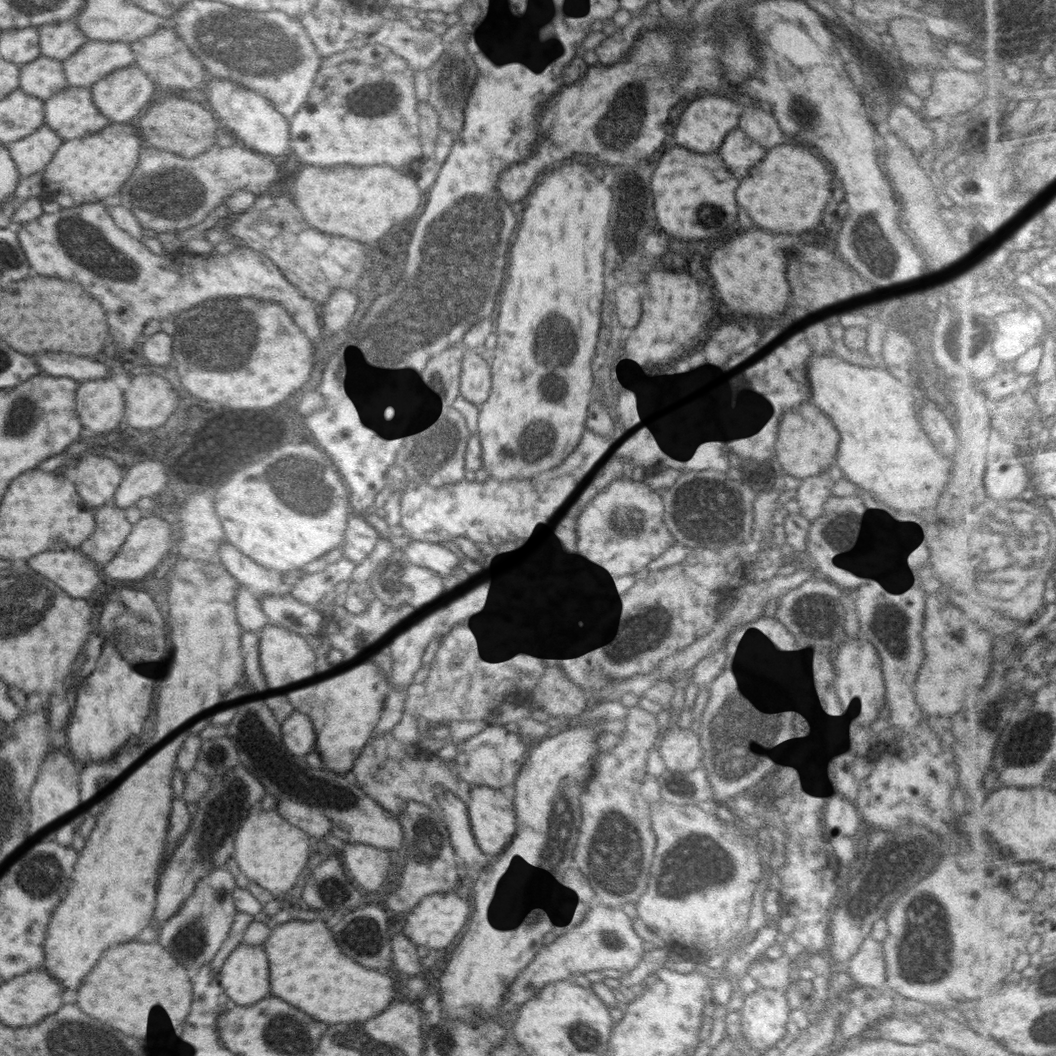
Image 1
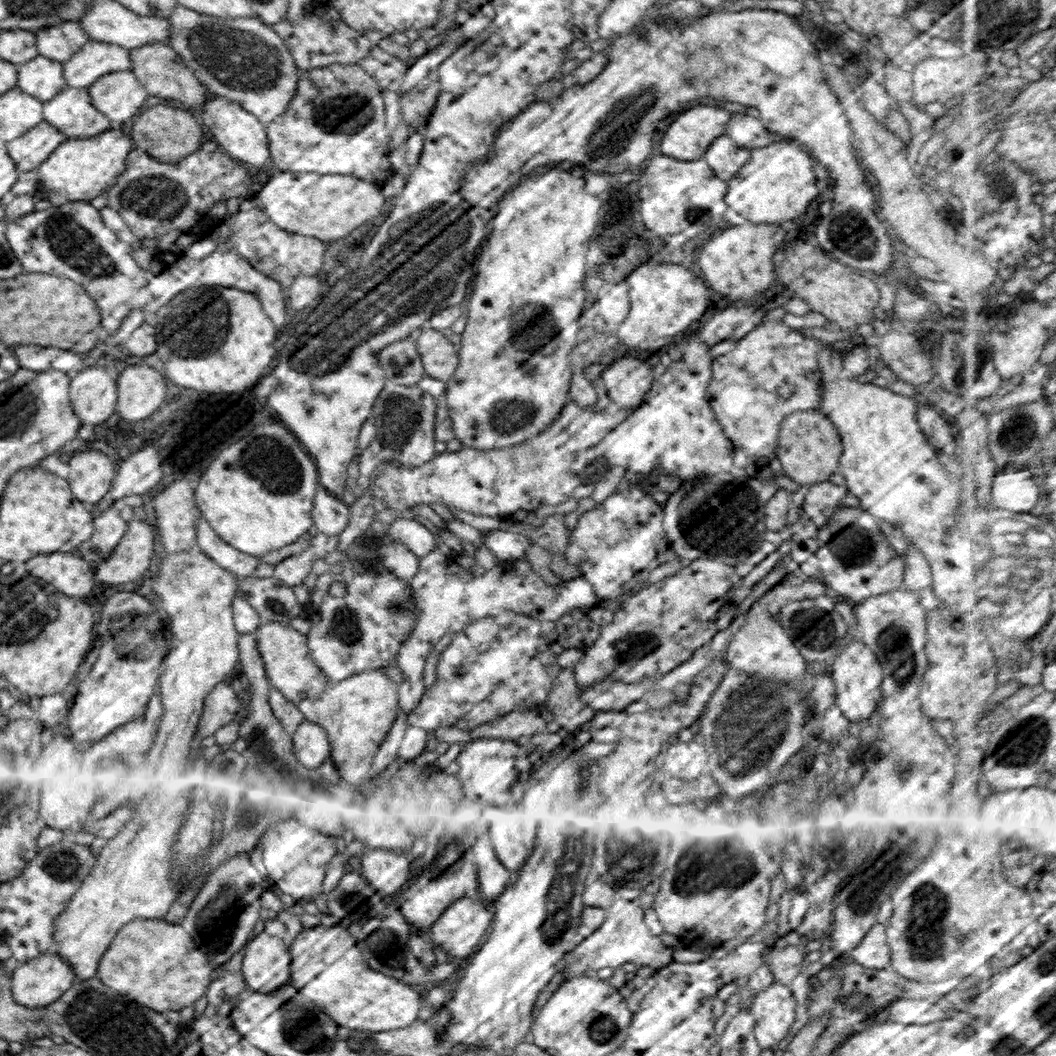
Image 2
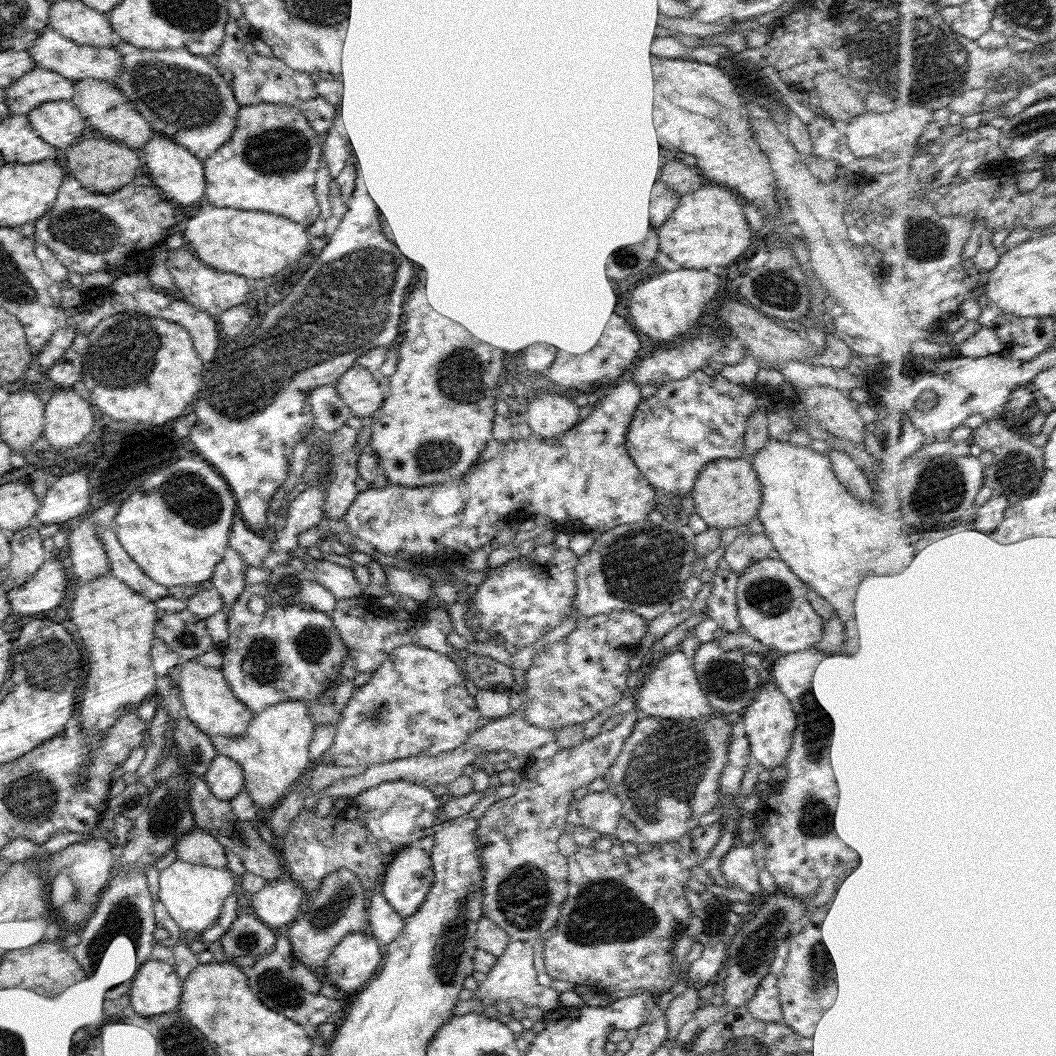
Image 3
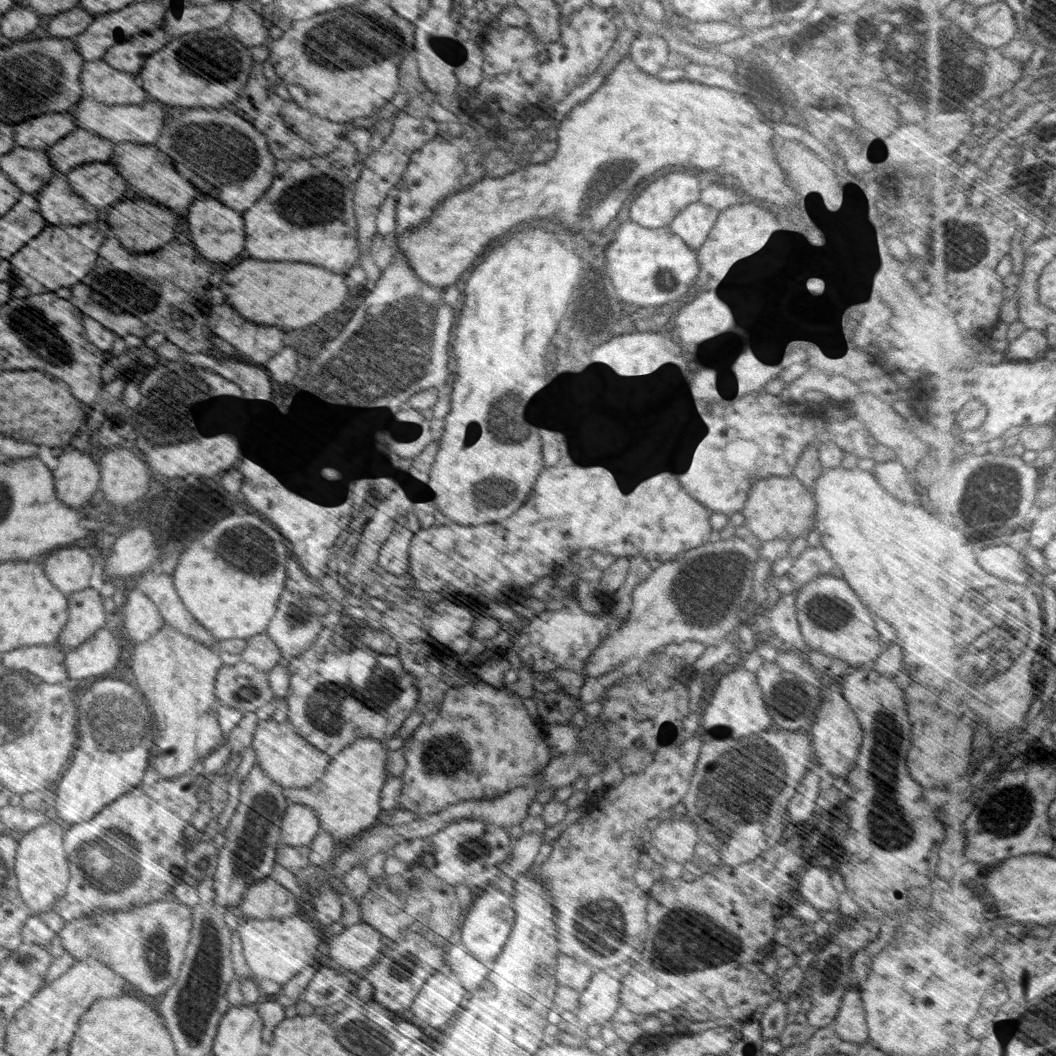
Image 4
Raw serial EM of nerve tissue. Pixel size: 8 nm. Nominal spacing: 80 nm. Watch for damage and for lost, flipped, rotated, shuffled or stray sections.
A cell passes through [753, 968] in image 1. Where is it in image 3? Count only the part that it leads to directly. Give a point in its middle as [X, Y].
[683, 1007]

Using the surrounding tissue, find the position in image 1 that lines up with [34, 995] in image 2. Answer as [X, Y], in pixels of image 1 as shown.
[10, 1018]

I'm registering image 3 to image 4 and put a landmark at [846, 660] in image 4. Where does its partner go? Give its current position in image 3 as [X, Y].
[782, 642]

